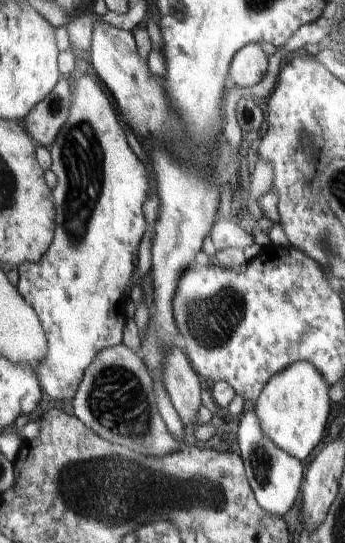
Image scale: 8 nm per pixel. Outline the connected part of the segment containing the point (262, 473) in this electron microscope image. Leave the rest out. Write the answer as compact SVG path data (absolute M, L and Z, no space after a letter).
M253 409L247 410L241 415L237 440L246 477L253 489L256 501L269 514L283 518L295 504L301 483L304 481L301 461L281 450L269 437L266 437L257 413Z

